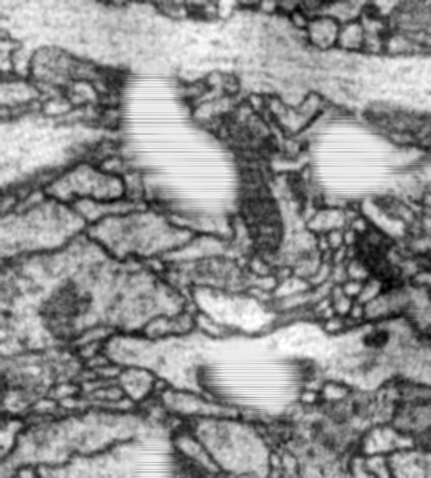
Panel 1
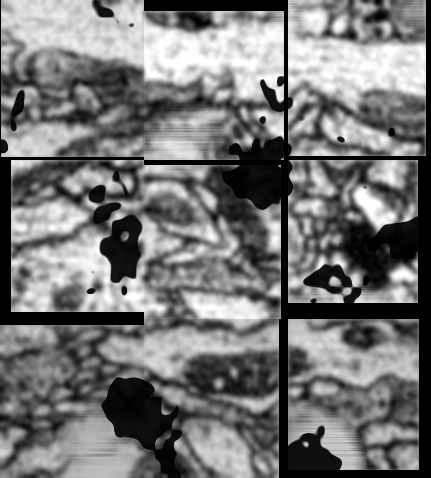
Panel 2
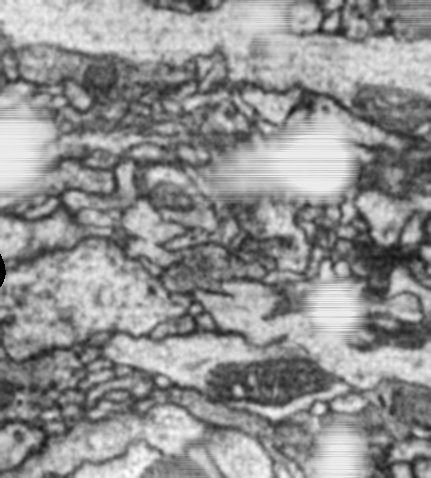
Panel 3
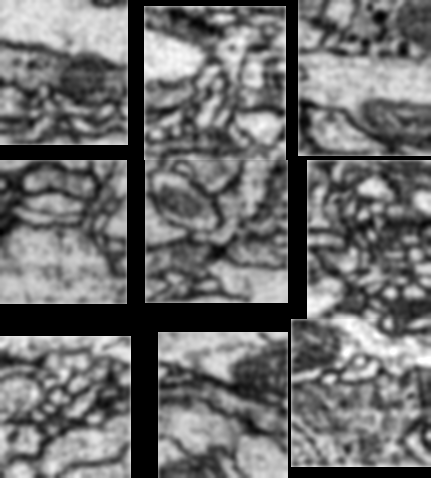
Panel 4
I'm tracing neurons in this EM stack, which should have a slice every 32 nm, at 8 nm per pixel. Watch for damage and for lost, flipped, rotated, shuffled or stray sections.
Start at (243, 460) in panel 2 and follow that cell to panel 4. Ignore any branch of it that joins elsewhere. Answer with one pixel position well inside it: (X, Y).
(259, 457)

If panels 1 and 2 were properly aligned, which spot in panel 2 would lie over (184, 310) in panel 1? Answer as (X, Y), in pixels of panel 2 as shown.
(174, 312)

